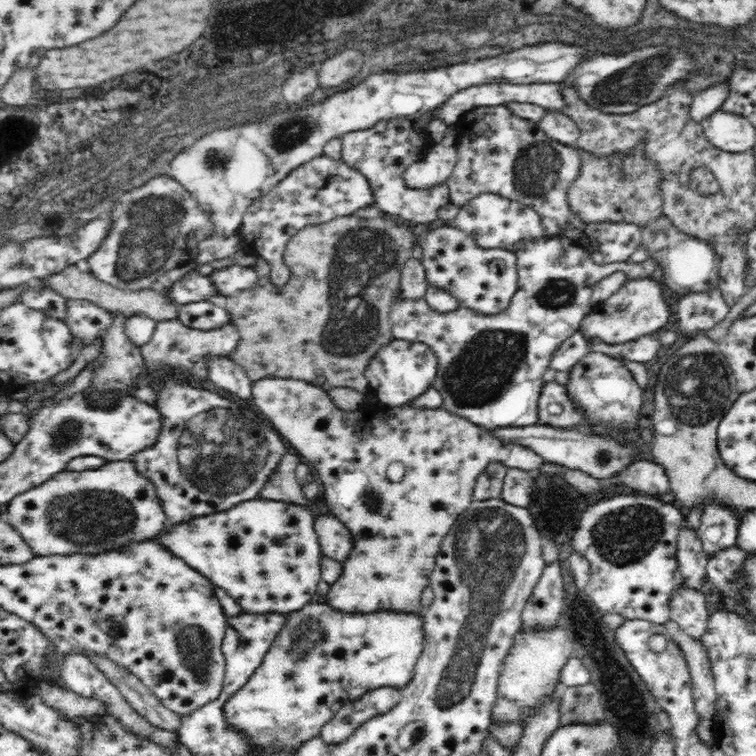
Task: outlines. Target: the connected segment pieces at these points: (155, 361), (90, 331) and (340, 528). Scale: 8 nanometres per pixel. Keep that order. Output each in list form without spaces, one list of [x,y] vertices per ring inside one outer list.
[[[180,320],[156,321],[156,328],[150,340],[140,346],[141,355],[146,360],[146,368],[150,372],[166,370],[166,372],[186,372],[190,380],[206,378],[206,365],[212,358],[219,356],[230,356],[231,352],[238,346],[240,340],[239,329],[232,322],[208,330],[188,328]]]
[[[68,300],[67,322],[73,338],[90,344],[101,338],[104,331],[111,326],[115,314],[95,306],[87,300]]]
[[[333,515],[315,518],[315,531],[321,552],[326,557],[344,562],[354,548],[351,532]]]

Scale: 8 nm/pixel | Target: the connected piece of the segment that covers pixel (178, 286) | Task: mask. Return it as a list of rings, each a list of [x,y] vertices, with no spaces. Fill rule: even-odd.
[[[195,270],[186,273],[164,292],[178,306],[196,301],[216,301],[215,297],[217,296],[210,279]]]

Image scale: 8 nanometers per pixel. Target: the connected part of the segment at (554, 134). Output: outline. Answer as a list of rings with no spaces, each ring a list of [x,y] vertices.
[[[548,111],[537,123],[554,142],[576,146],[580,138],[580,127],[564,112]]]

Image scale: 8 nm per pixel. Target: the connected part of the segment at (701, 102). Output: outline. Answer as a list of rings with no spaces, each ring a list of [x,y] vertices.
[[[725,80],[723,83],[715,83],[708,88],[697,92],[693,97],[691,108],[688,110],[688,116],[694,123],[702,123],[711,114],[721,109],[728,98],[729,83]]]

